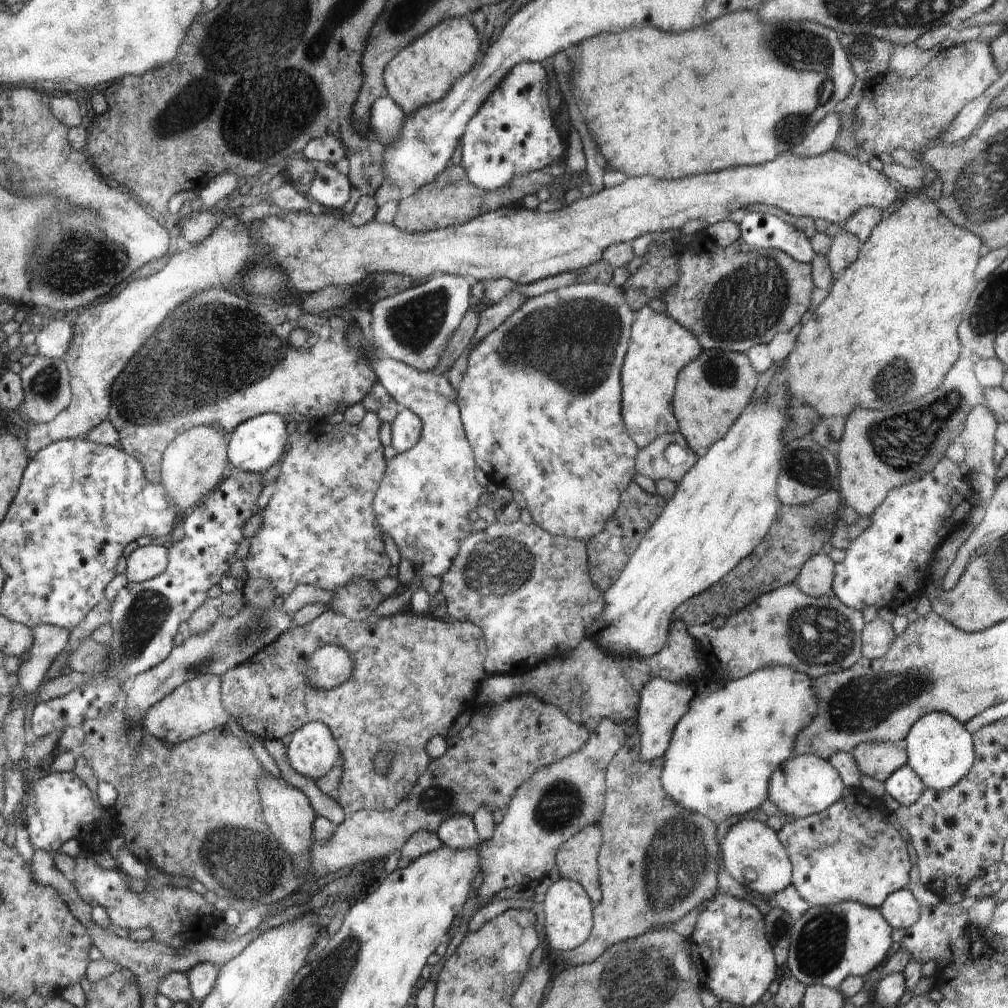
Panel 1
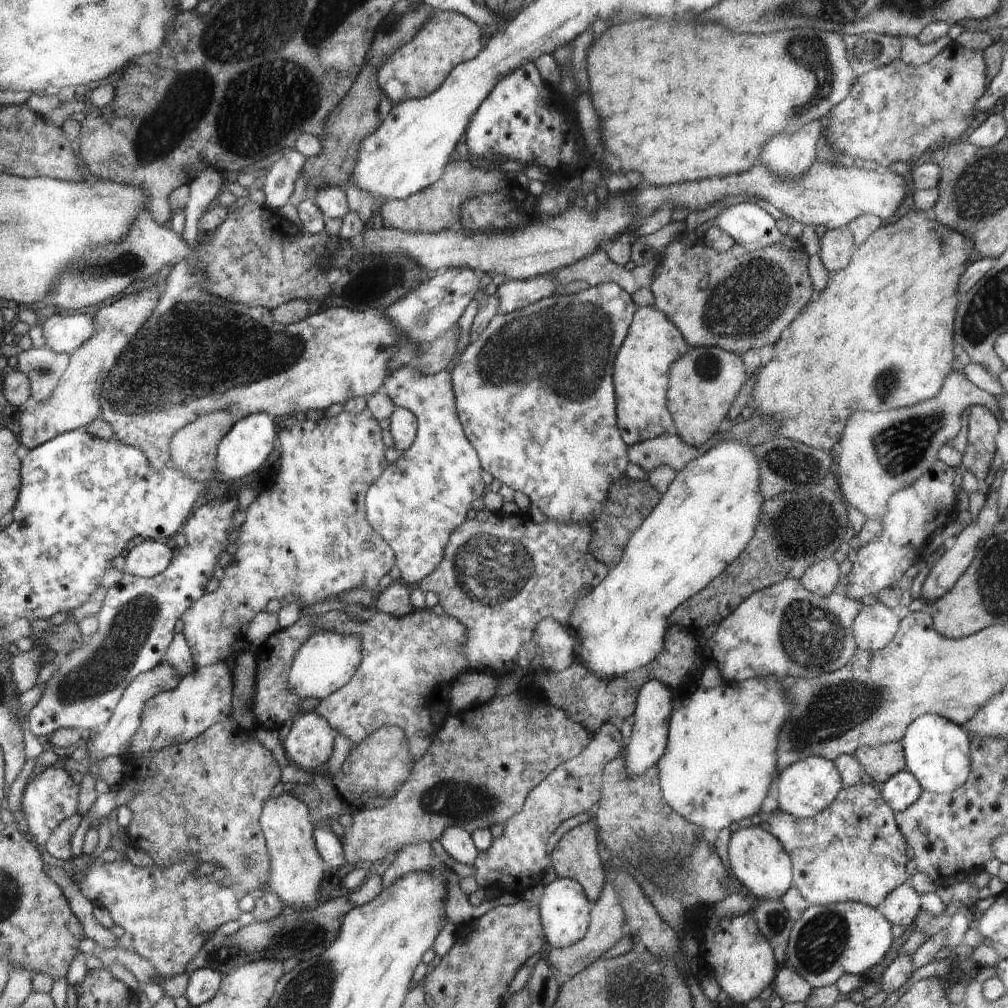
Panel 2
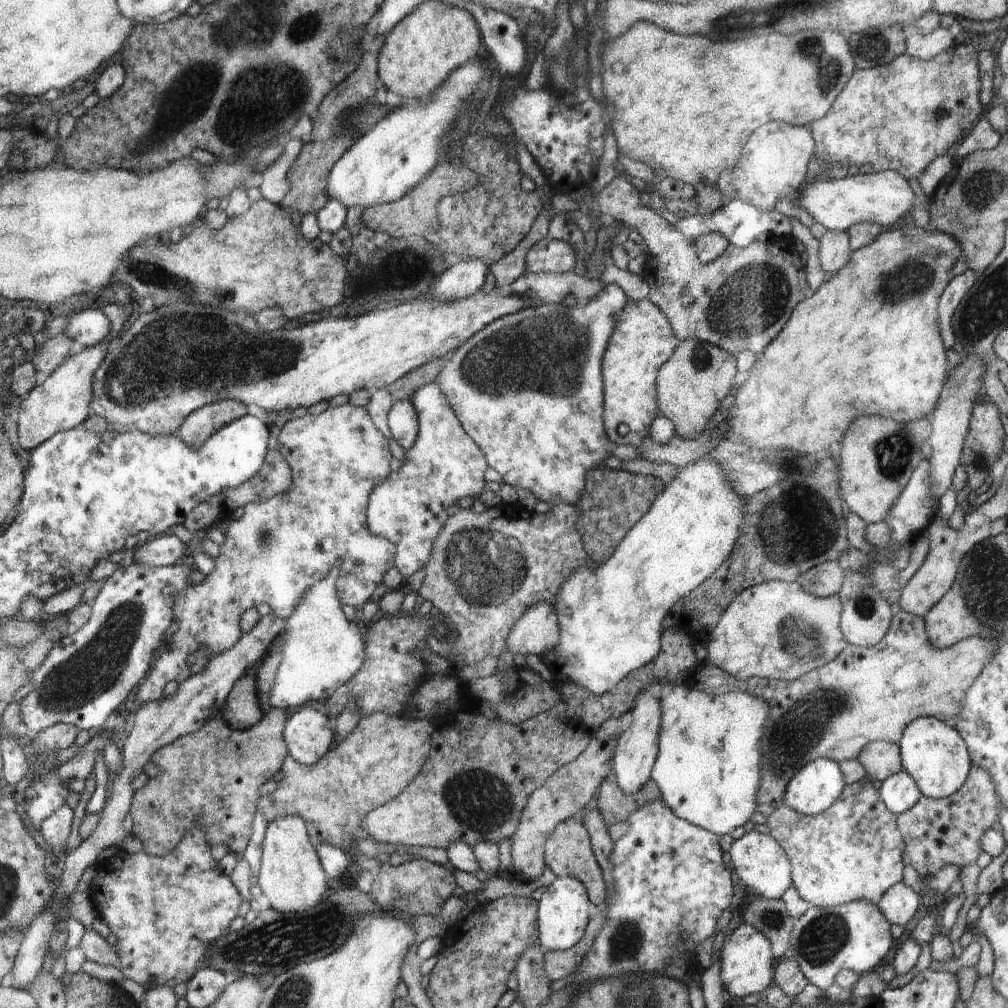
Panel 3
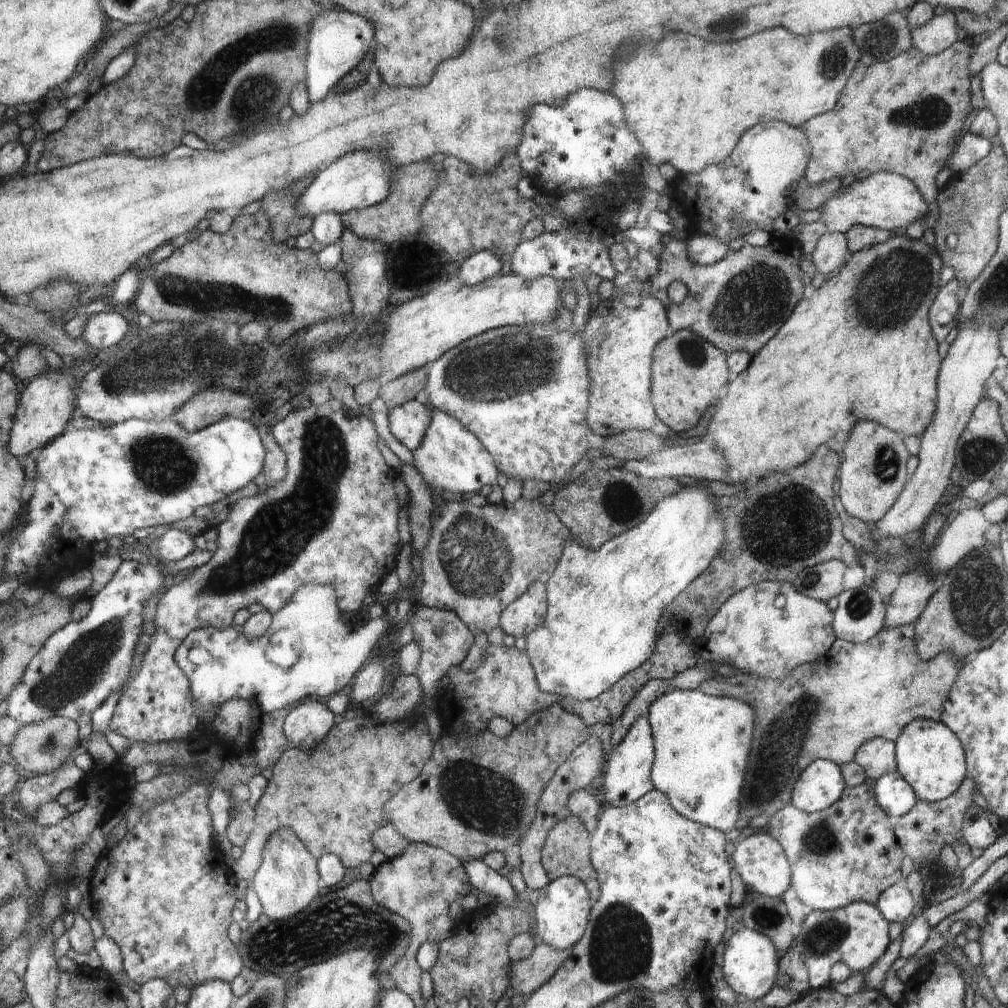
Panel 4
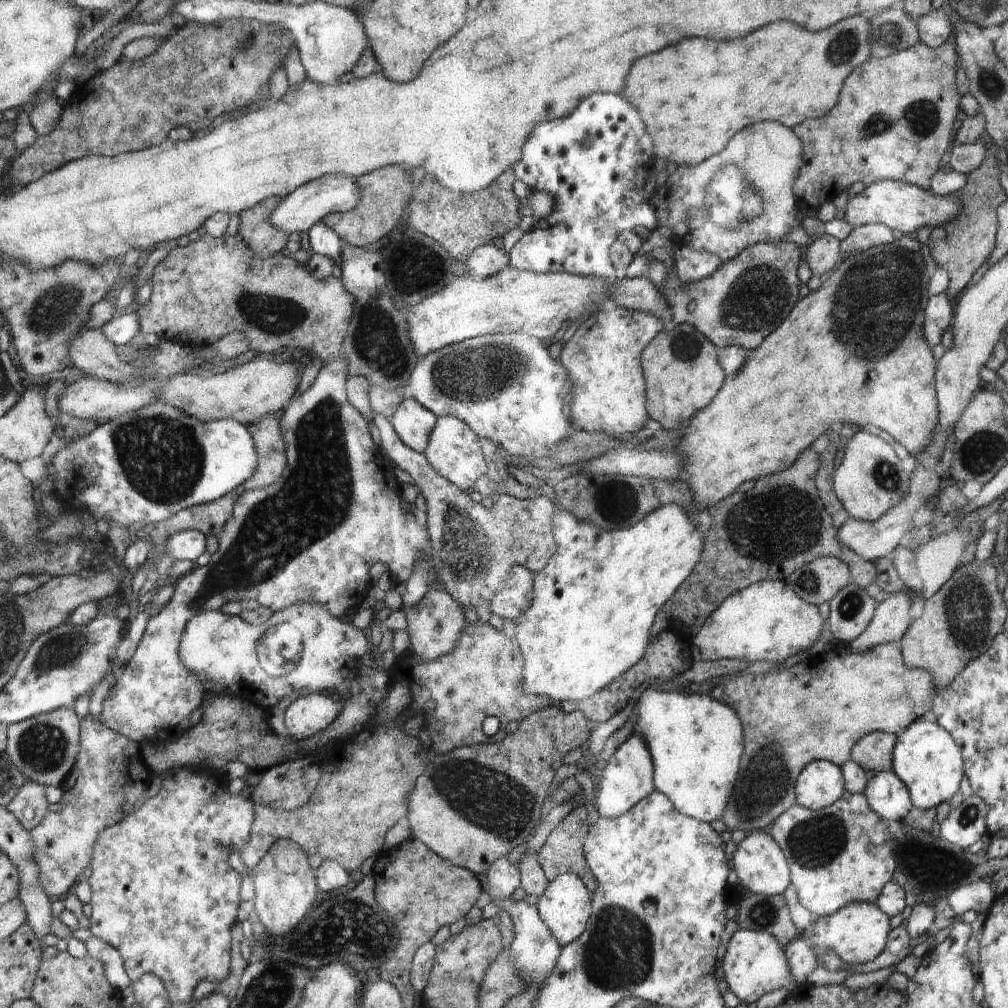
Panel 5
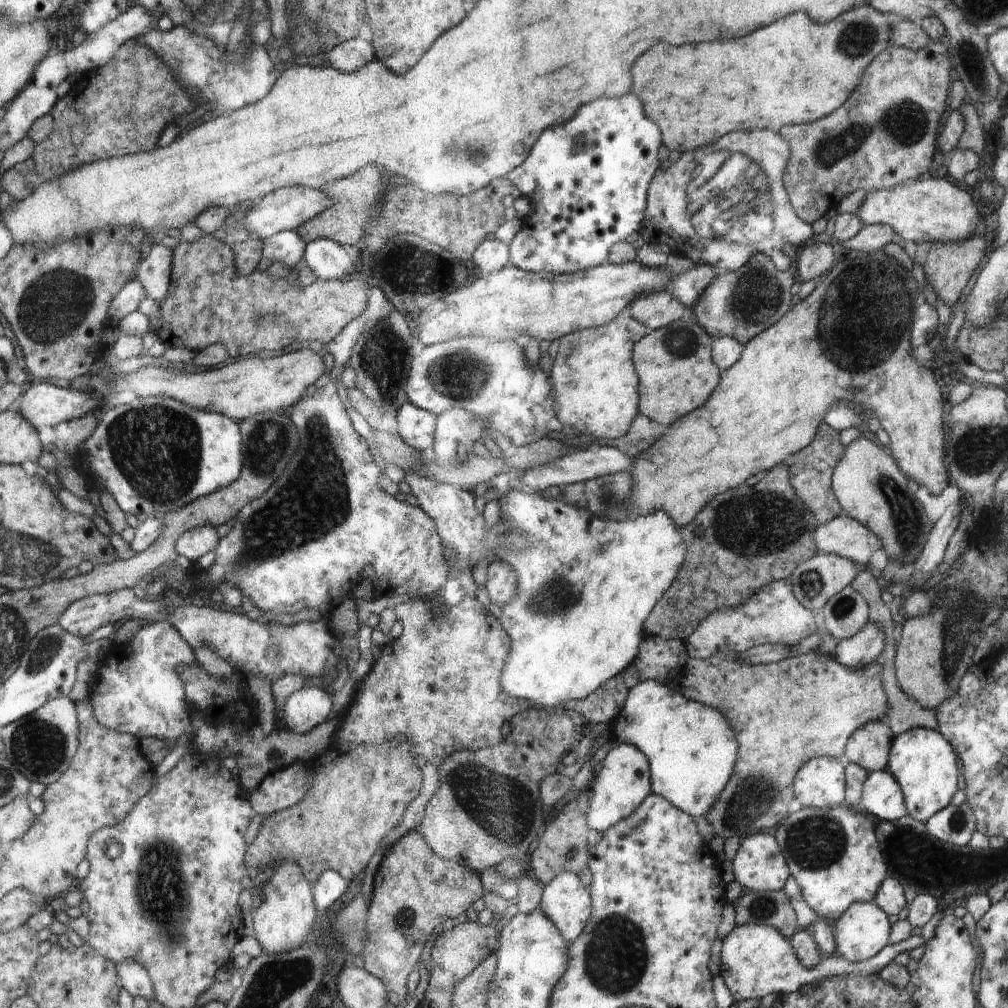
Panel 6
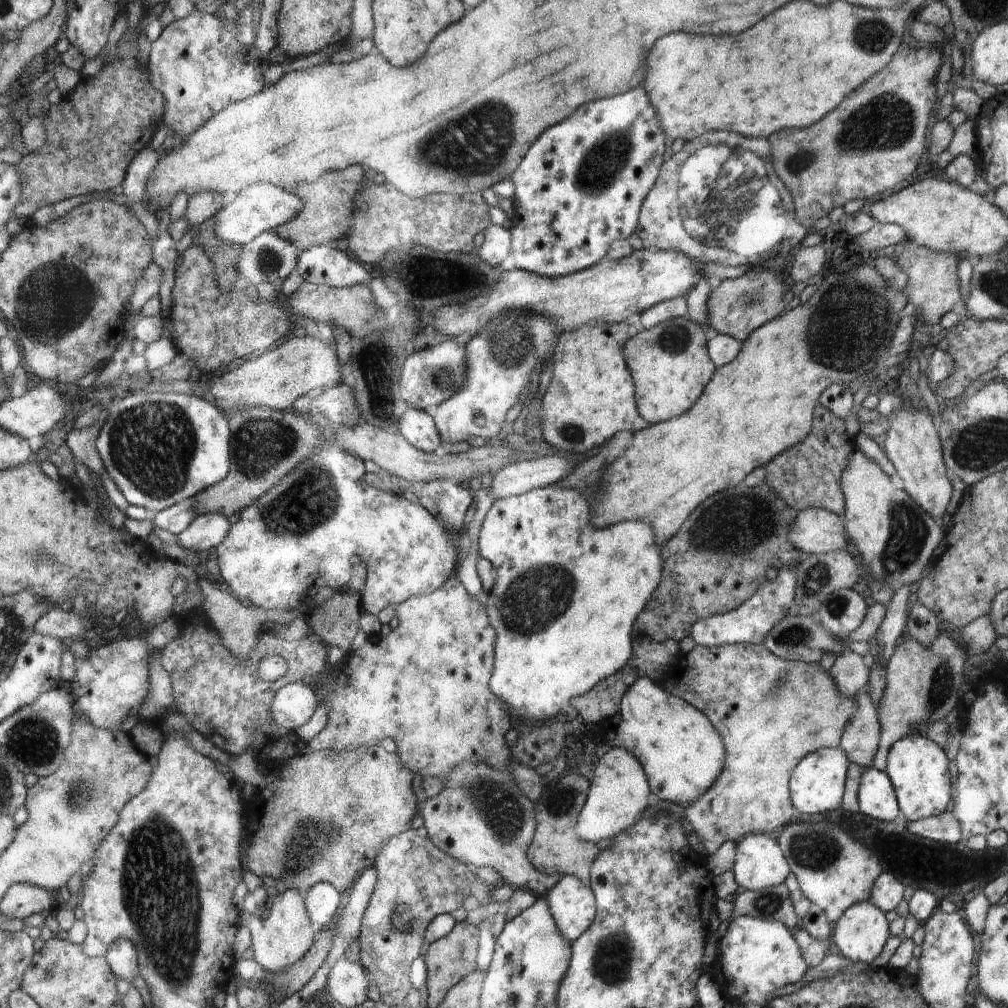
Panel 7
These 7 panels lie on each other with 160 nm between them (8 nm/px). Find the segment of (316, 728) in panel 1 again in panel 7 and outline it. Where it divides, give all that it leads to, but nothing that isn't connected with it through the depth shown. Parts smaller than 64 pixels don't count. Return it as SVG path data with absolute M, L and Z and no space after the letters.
M302 681L289 683L278 689L274 695L271 711L274 720L284 728L294 728L306 724L318 708L318 698L314 690Z

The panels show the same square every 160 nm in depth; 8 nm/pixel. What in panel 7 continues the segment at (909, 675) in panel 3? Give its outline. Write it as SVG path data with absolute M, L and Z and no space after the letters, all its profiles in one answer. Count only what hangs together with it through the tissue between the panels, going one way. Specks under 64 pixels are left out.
M764 644L696 645L692 652L681 654L669 666L660 686L704 712L710 722L722 730L721 738L726 738L726 746L730 746L730 766L726 766L722 782L718 782L710 794L686 805L682 817L685 816L684 820L688 822L688 832L698 834L710 855L728 840L736 842L752 832L771 835L782 824L792 823L794 808L788 782L791 782L797 764L815 750L838 748L847 723L859 710L856 696L847 697L841 693L831 674L820 667L820 662L788 662L778 658Z

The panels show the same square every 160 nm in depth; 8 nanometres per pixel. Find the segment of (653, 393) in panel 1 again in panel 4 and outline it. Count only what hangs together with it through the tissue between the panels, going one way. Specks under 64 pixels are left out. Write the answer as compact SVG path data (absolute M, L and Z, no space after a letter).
M644 291L640 295L623 295L622 298L600 302L589 316L582 334L587 348L587 362L594 366L594 406L588 407L588 426L594 426L594 434L612 437L613 441L617 433L634 429L650 431L657 417L652 401L654 351L662 340L672 334L665 306Z

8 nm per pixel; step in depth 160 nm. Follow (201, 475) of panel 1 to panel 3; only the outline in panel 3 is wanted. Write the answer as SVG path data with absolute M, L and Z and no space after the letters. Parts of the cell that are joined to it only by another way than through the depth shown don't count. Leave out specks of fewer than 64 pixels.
M222 399L206 405L190 413L177 434L189 447L200 450L217 430L247 415L244 405L236 399Z

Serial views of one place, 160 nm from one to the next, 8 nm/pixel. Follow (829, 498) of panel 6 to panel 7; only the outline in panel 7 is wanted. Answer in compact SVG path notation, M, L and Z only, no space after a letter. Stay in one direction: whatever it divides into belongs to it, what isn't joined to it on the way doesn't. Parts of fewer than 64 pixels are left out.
M818 404L813 418L811 433L804 441L785 450L765 467L766 482L786 503L797 511L826 509L837 515L844 514L844 491L841 489L841 474L853 456L854 442L844 428L844 420L834 416L825 406Z

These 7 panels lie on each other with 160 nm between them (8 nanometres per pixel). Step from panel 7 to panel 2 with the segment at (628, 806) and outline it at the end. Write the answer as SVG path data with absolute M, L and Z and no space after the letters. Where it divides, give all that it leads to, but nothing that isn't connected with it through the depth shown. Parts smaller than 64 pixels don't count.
M650 679L642 685L638 697L637 712L634 713L632 735L626 741L625 767L636 776L645 773L661 760L668 748L669 722L674 709L674 697L677 693L659 680Z

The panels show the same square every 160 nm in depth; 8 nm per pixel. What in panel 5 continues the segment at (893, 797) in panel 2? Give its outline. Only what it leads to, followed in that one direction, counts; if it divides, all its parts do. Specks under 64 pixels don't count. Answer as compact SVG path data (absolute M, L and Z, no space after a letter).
M881 771L869 775L863 792L869 805L886 820L902 822L914 806L907 786L894 771Z

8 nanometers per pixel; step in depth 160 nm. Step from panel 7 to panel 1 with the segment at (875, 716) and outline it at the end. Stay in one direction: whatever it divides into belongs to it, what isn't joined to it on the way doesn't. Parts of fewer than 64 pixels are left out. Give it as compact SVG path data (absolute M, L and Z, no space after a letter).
M903 739L896 743L864 742L853 751L855 762L862 775L886 782L895 772L908 764L908 744Z

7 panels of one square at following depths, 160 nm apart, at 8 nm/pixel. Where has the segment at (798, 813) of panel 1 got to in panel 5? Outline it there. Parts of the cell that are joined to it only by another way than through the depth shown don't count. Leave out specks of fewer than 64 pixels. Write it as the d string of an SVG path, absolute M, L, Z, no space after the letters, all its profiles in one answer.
M824 759L810 762L798 777L797 805L807 809L824 809L844 796L844 779L837 763Z

